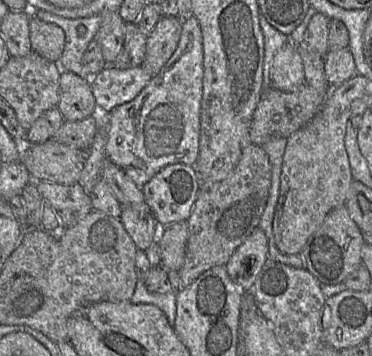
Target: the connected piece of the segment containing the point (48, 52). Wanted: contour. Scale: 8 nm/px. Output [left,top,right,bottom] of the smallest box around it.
[30,16,65,62]

